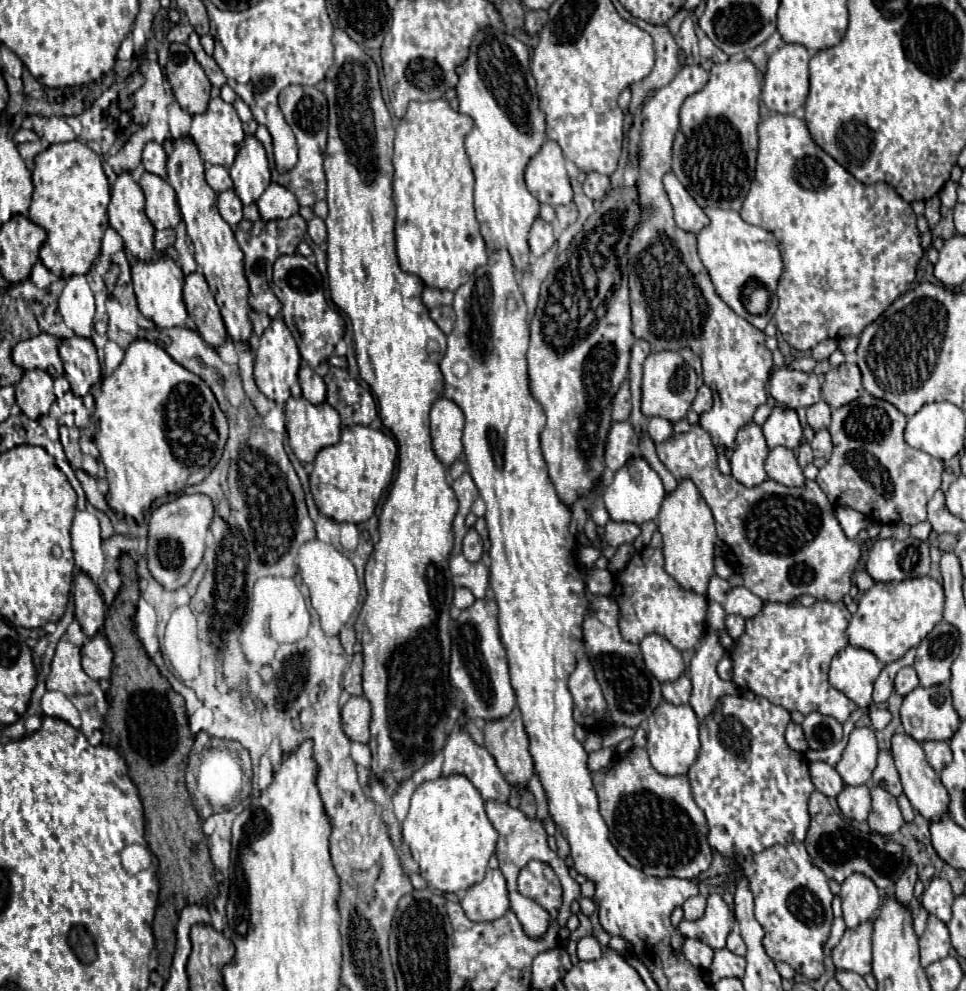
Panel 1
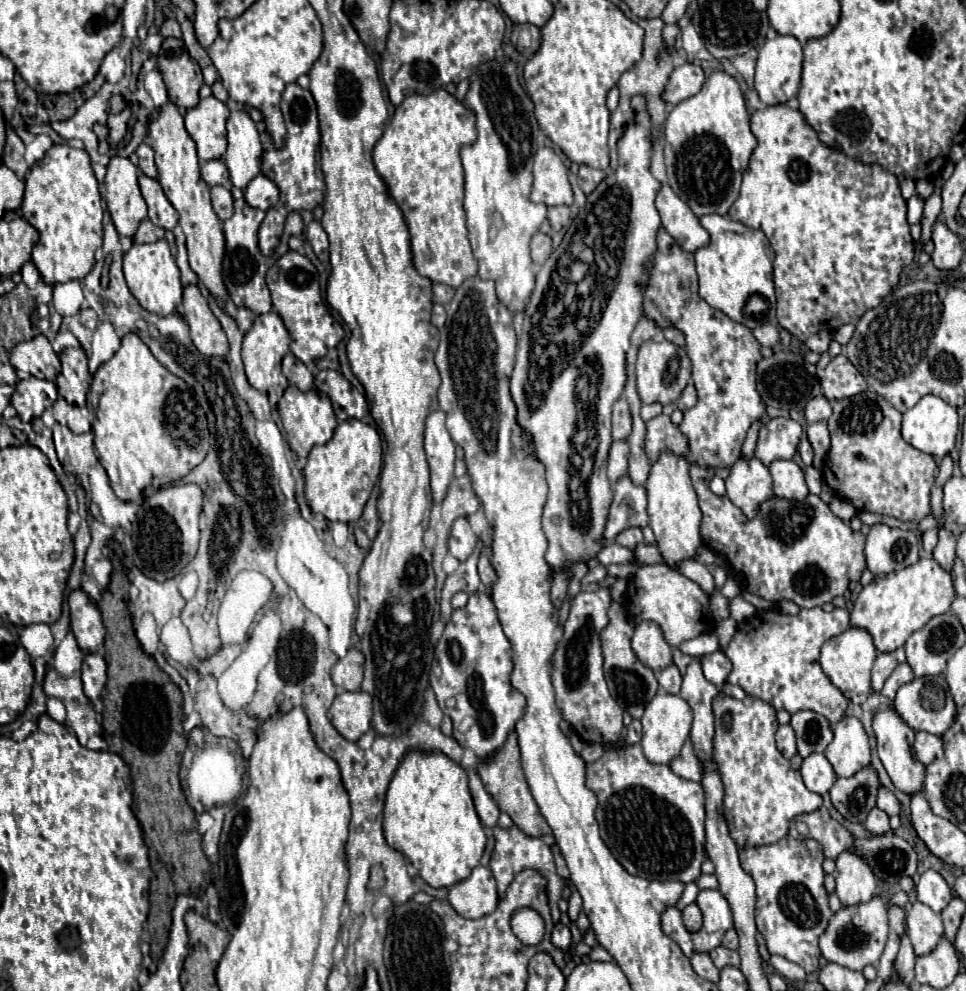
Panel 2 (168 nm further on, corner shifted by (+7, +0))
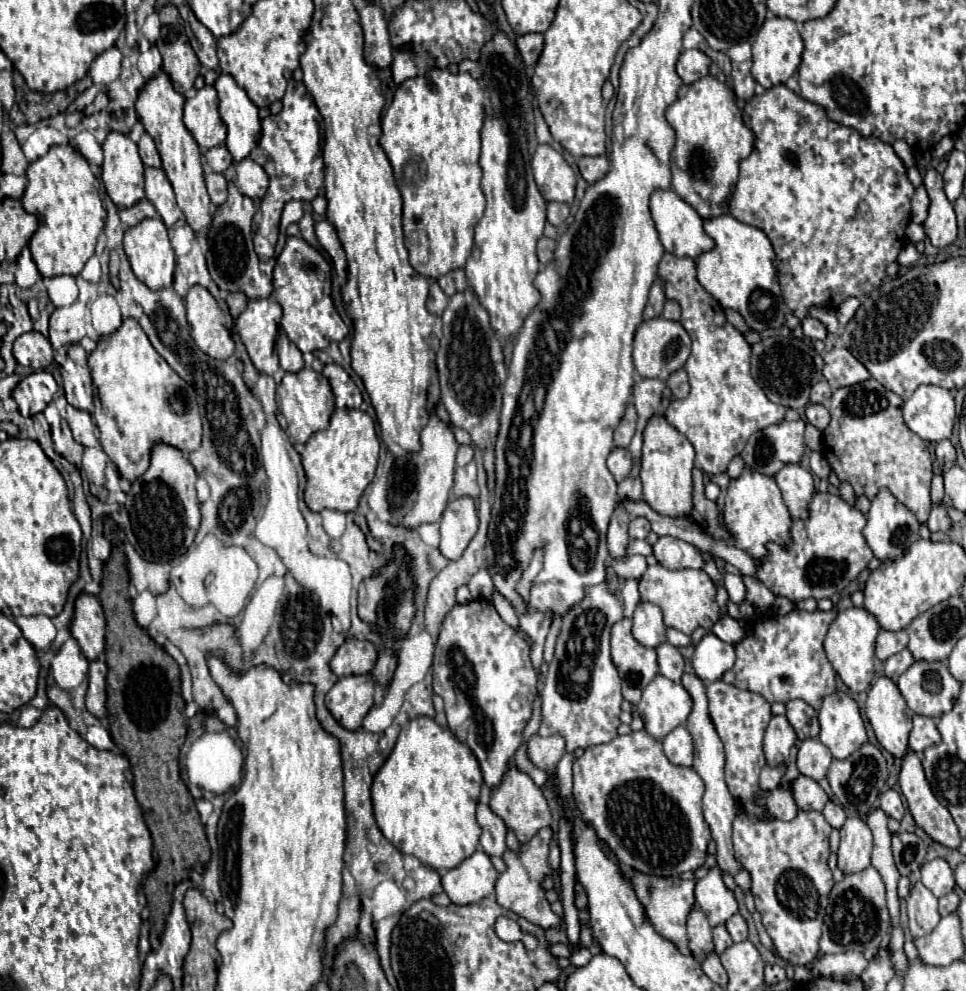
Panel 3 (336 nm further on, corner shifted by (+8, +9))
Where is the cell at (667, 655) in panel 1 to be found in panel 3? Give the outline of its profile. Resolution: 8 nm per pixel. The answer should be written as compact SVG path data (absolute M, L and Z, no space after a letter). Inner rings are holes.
M639 602L633 614L633 638L647 648L657 648L659 644L667 642L663 614L659 606Z

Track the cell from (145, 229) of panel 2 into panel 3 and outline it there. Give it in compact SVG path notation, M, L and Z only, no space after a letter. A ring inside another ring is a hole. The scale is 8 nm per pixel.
M143 198L135 206L119 210L119 216L121 216L121 222L125 222L127 226L137 226L139 222L143 222L147 218L157 218L157 210L149 204L147 198Z

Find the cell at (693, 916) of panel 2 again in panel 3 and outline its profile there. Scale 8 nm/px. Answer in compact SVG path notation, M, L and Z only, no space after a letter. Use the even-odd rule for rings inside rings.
M695 906L687 918L687 934L689 934L689 948L693 956L701 962L707 954L713 952L713 940L711 940L711 926L707 922L707 916Z

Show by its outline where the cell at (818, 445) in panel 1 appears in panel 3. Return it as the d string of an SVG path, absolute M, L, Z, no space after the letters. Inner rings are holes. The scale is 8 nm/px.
M809 404L805 416L807 416L809 424L813 424L819 432L823 432L827 428L827 424L829 424L829 410L825 406L821 406L821 404Z

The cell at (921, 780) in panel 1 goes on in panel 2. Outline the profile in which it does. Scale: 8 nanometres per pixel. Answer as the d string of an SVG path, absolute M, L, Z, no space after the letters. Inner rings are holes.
M880 709L874 713L872 719L872 729L878 741L878 757L884 765L884 769L888 771L892 783L896 785L896 789L912 795L912 791L920 791L922 783L924 783L924 765L912 755L912 739L914 739L914 729L892 709Z

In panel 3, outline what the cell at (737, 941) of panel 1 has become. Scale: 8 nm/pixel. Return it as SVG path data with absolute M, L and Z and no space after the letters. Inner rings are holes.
M739 912L733 914L733 916L725 922L725 926L727 926L727 932L731 934L733 942L743 942L743 940L747 940L747 922L743 920L743 916L741 916Z

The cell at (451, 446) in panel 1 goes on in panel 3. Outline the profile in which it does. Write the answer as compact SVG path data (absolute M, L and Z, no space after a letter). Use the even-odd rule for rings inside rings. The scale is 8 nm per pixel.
M433 414L429 418L429 424L421 430L421 452L409 454L405 460L407 466L395 466L391 470L387 496L391 512L397 520L403 522L403 526L415 528L423 522L435 522L443 514L449 492L453 488L457 446L459 444L455 442L453 430L437 414Z

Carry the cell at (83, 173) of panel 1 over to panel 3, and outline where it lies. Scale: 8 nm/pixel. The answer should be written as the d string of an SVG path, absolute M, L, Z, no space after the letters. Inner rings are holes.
M71 144L51 146L51 150L45 156L41 156L35 162L29 164L27 188L25 188L21 202L23 202L23 208L29 214L35 214L37 220L39 220L39 228L31 236L31 242L29 242L29 250L31 250L31 256L35 260L37 268L39 268L39 274L43 278L61 276L61 274L77 276L83 270L85 262L95 254L97 238L103 232L103 224L105 224L105 218L107 218L107 212L105 212L99 197L100 187L101 182L93 176L87 160L79 158L79 152Z

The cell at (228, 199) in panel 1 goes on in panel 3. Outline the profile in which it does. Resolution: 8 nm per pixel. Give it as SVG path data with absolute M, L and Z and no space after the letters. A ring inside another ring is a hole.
M207 170L205 172L205 184L207 184L207 192L209 192L211 202L215 206L221 206L227 200L227 180L223 178L223 174Z

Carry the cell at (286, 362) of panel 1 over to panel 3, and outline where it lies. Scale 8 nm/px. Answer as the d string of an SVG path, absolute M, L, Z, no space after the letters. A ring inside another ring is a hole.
M249 300L245 312L237 318L237 332L259 374L273 376L279 370L275 342L283 310L273 300Z

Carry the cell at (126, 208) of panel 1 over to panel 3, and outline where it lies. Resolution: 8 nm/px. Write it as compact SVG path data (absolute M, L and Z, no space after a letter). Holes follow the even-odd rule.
M111 132L103 142L103 166L101 180L113 204L117 208L131 208L145 198L143 186L143 162L137 152L137 144L129 136Z

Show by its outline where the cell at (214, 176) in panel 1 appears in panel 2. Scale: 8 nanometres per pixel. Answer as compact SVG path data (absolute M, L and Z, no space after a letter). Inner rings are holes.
M212 159L212 161L204 161L202 163L202 179L208 185L222 185L222 187L232 187L230 175L228 175L228 167L222 159Z

